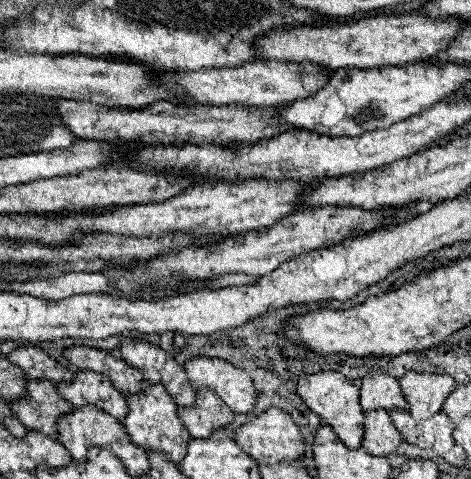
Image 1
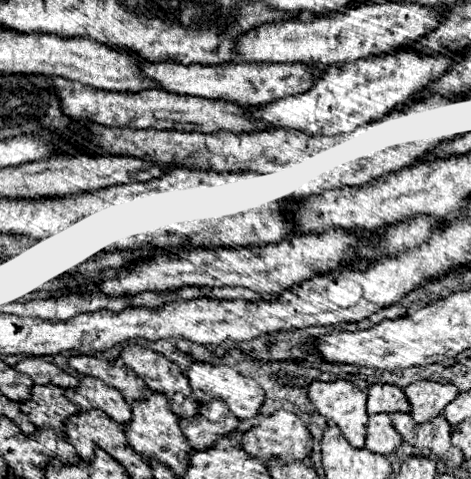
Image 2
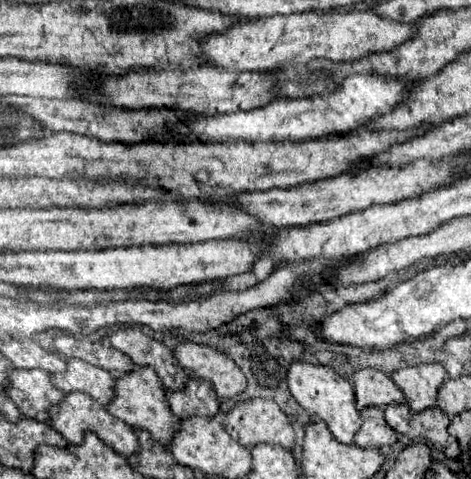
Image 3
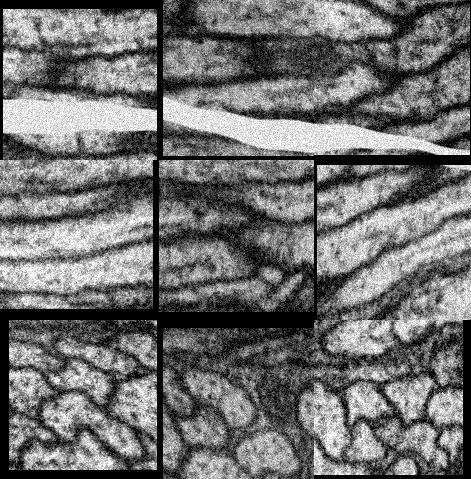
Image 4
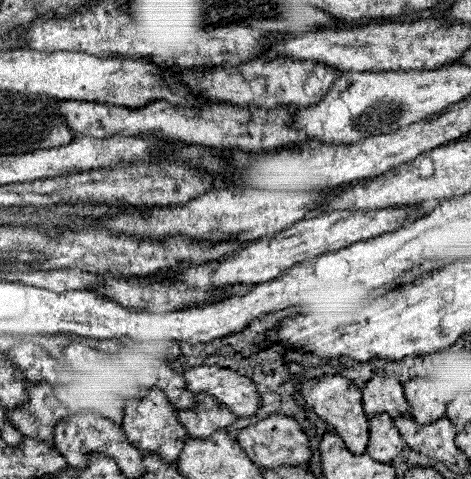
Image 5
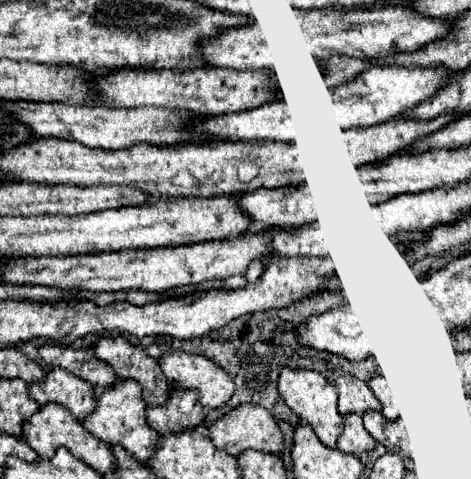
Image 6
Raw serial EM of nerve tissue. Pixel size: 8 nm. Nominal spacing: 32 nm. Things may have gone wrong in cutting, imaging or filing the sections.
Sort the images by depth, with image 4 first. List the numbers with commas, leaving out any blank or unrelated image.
4, 3, 6, 2, 1, 5

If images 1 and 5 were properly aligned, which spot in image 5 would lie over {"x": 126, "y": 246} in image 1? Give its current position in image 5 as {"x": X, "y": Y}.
{"x": 128, "y": 250}

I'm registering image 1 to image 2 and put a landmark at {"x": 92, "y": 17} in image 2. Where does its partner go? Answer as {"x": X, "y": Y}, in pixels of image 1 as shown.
{"x": 86, "y": 32}

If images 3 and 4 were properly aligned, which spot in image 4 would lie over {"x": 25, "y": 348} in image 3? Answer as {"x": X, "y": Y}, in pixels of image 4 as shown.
{"x": 28, "y": 350}

